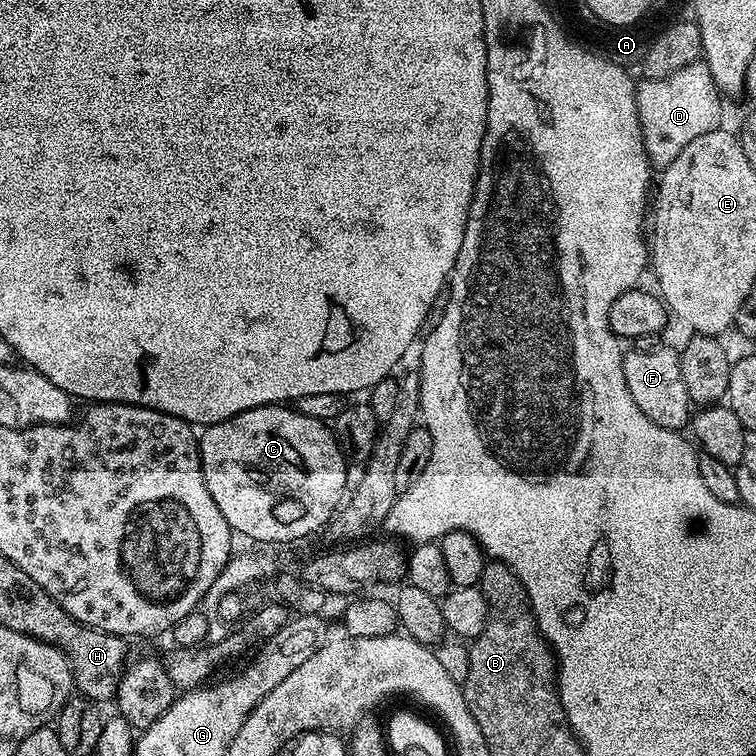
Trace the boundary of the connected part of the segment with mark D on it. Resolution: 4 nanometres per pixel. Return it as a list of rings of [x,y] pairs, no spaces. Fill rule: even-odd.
[[[704,62],[684,66],[664,79],[641,80],[635,90],[644,145],[655,167],[668,167],[694,138],[714,131],[723,123],[722,98]]]

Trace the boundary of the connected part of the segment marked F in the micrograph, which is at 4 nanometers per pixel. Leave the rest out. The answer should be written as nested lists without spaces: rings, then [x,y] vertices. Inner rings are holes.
[[[648,348],[645,352],[628,352],[624,358],[626,374],[626,390],[630,390],[630,398],[638,402],[638,410],[650,418],[650,422],[658,422],[658,426],[680,430],[689,423],[690,401],[686,394],[686,382],[682,382],[682,366],[680,353],[672,348]]]

